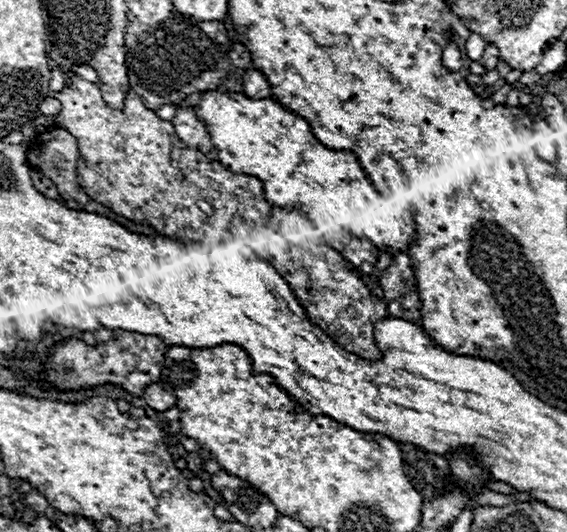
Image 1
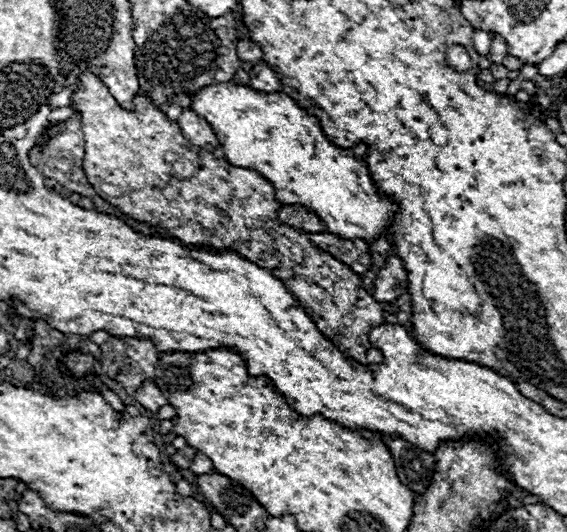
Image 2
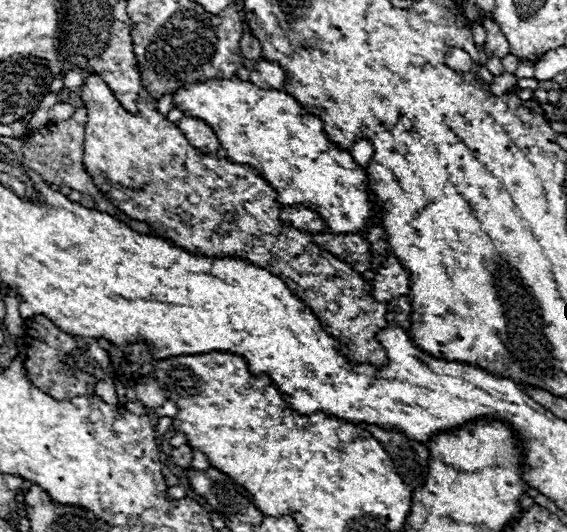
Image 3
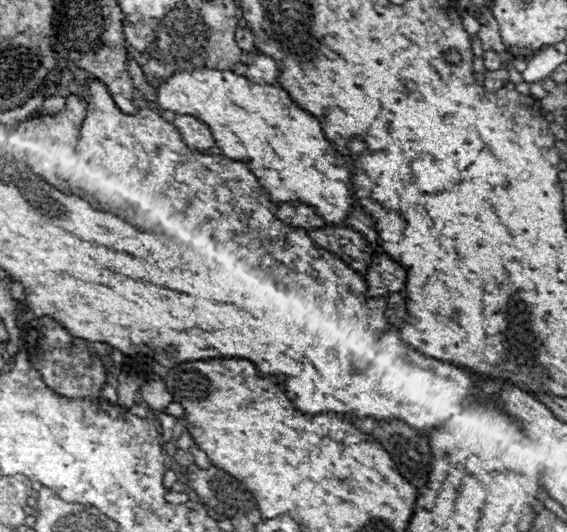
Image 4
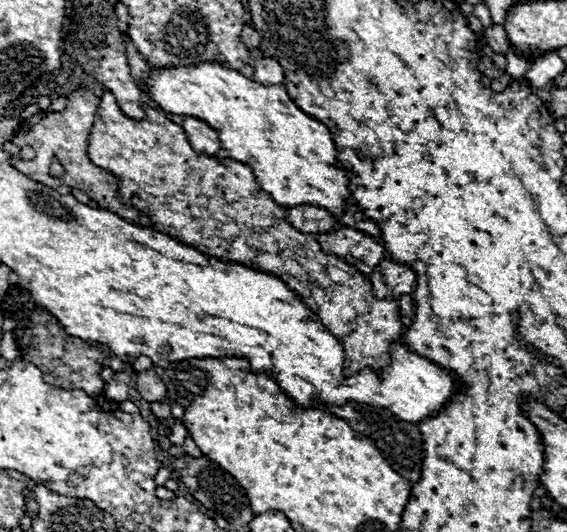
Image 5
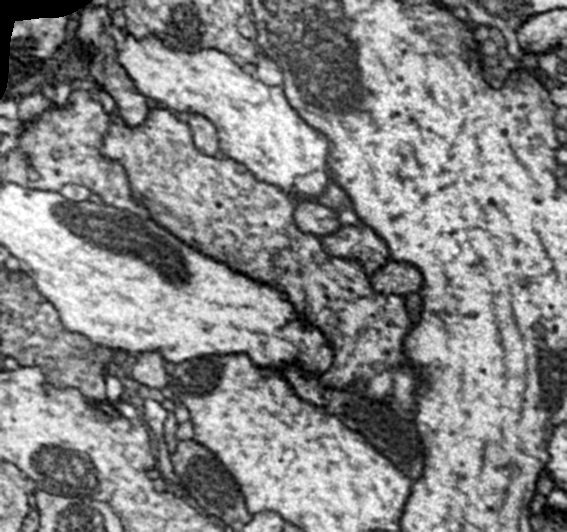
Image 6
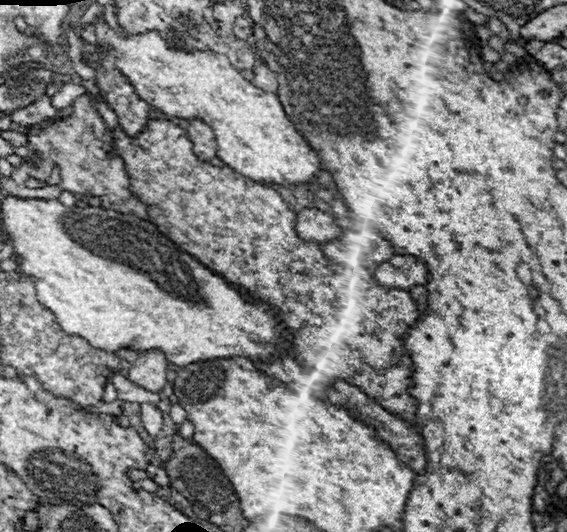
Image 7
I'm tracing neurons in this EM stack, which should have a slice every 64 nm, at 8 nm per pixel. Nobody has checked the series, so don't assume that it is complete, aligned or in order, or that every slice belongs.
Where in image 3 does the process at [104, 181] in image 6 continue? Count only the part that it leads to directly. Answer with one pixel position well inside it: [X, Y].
[56, 153]

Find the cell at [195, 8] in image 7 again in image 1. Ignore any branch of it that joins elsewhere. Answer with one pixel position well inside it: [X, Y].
[192, 58]

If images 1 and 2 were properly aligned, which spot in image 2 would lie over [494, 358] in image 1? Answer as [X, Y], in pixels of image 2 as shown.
[487, 361]

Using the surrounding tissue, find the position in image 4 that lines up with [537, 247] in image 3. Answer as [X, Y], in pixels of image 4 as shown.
[531, 244]

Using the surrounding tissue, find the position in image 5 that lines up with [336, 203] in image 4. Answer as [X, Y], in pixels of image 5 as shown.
[342, 206]

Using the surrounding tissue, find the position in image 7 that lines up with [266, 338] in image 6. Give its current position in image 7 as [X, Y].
[264, 345]

